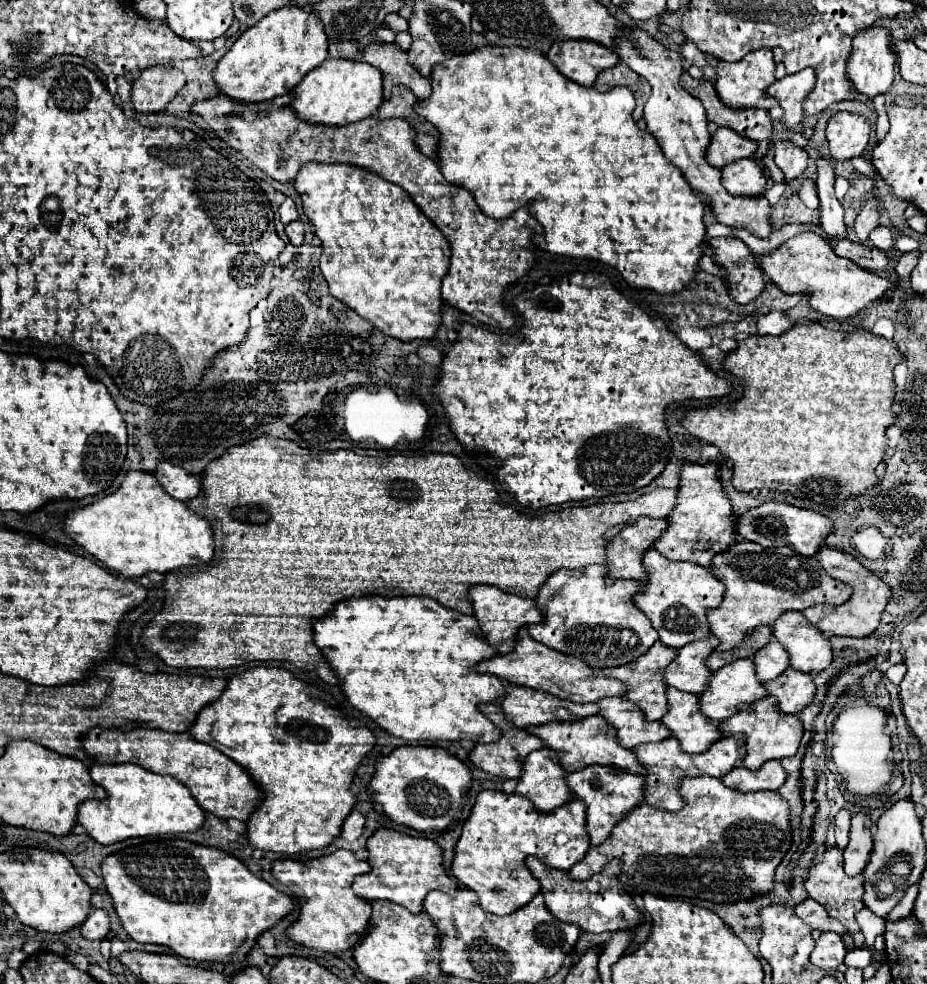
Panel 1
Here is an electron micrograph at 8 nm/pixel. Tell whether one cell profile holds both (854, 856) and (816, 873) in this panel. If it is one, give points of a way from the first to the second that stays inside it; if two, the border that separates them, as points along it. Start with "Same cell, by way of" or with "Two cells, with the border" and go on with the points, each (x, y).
Two cells, with the border (844, 849), (843, 856), (845, 874), (847, 874), (847, 876), (856, 876), (857, 874), (863, 873)

